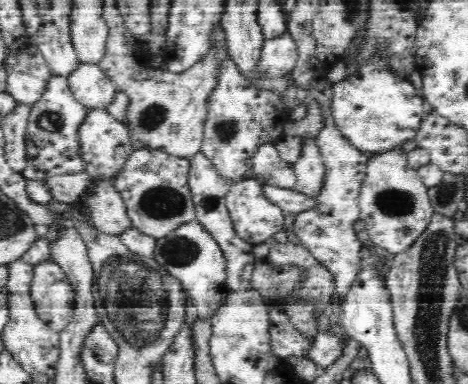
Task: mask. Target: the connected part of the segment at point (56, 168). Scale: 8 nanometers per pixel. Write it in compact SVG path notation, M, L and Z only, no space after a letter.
M53 77L49 81L49 86L46 88L44 95L37 103L32 105L31 115L27 125L26 133L26 152L27 152L27 167L22 171L23 175L28 180L47 180L51 177L58 177L59 175L69 175L73 173L81 173L85 171L86 163L83 156L79 154L81 151L81 142L79 142L79 129L85 123L89 115L89 108L79 103L73 93L68 87L67 78Z

